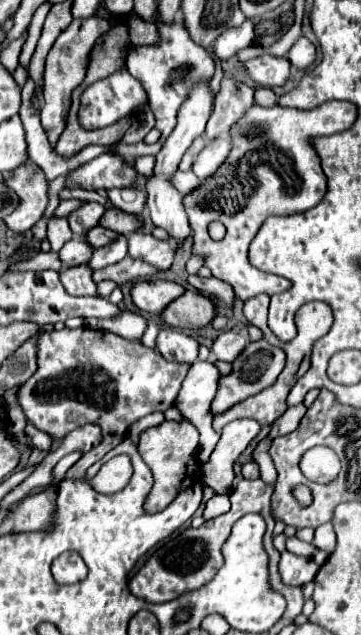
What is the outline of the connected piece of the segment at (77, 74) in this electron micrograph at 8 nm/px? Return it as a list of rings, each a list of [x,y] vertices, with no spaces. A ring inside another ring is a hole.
[[[88,17],[88,19],[74,19],[56,39],[56,43],[52,45],[48,57],[46,57],[46,69],[44,69],[44,107],[40,113],[40,121],[42,127],[50,139],[50,143],[54,145],[58,135],[62,133],[64,125],[66,125],[66,115],[70,109],[70,93],[82,83],[84,75],[86,75],[86,57],[90,53],[90,49],[94,47],[96,39],[102,37],[106,31],[110,29],[110,21],[104,17]]]

